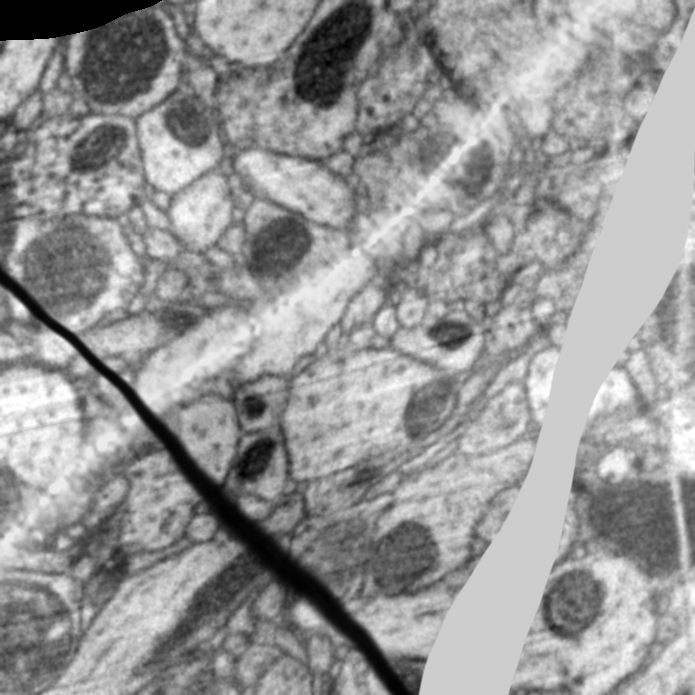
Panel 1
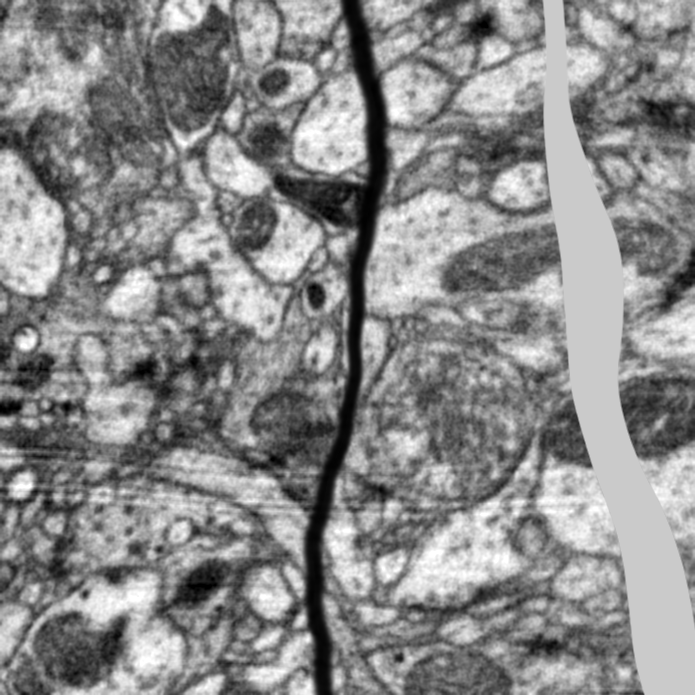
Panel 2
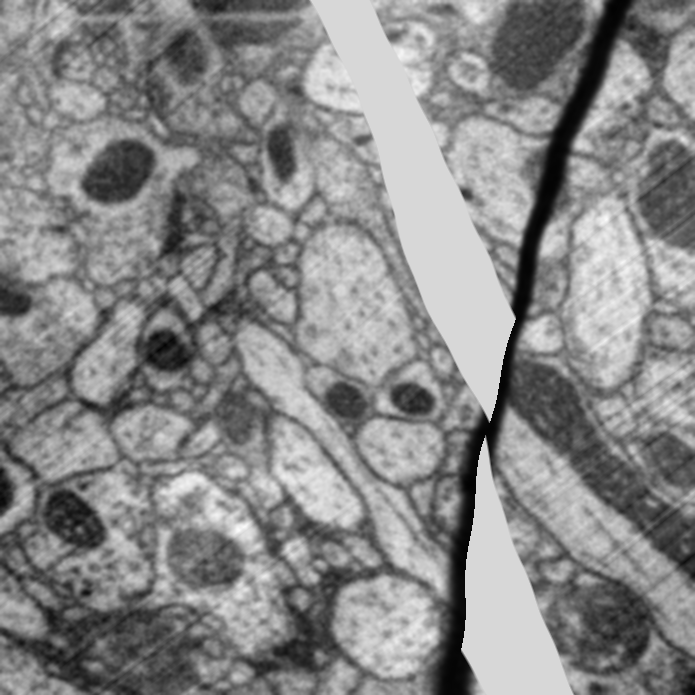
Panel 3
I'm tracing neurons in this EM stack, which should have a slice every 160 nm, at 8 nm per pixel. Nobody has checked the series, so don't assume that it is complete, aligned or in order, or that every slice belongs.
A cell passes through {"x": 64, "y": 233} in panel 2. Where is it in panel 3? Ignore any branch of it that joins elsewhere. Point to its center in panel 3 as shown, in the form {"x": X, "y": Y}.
{"x": 383, "y": 624}

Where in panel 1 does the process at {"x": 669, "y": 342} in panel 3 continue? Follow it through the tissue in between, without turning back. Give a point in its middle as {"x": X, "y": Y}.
{"x": 322, "y": 655}

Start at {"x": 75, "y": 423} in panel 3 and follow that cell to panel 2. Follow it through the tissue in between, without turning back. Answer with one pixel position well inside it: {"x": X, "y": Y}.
{"x": 258, "y": 26}

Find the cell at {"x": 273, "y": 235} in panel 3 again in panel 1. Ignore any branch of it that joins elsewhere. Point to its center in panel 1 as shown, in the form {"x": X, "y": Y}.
{"x": 412, "y": 308}

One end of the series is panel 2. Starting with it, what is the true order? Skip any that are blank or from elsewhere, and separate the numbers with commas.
2, 1, 3

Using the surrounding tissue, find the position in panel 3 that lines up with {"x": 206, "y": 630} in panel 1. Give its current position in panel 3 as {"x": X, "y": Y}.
{"x": 604, "y": 449}

